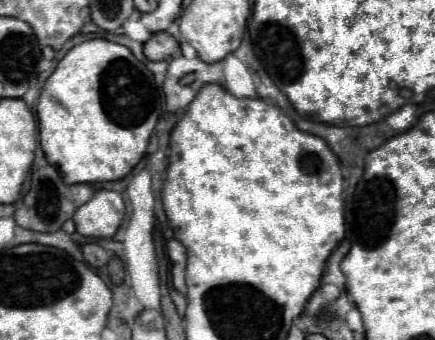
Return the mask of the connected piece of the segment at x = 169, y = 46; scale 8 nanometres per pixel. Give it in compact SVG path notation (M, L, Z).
M155 32L143 44L143 54L147 60L165 60L177 50L179 50L179 42L169 32Z

